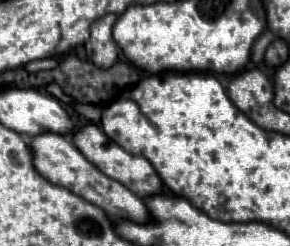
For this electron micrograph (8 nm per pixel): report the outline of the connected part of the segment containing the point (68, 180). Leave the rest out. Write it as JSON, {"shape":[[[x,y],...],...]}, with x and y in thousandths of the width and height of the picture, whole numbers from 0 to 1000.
{"shape":[[[148,537],[148,545],[128,545],[100,569],[100,602],[114,610],[114,683],[176,748],[197,748],[197,756],[217,756],[217,764],[259,780],[266,797],[293,805],[300,821],[355,846],[383,886],[431,886],[431,894],[452,894],[472,911],[500,911],[514,894],[514,870],[507,870],[493,813],[479,797],[452,789],[417,740],[362,715],[341,683],[328,683],[266,610],[266,593],[245,577],[238,553]]]}

